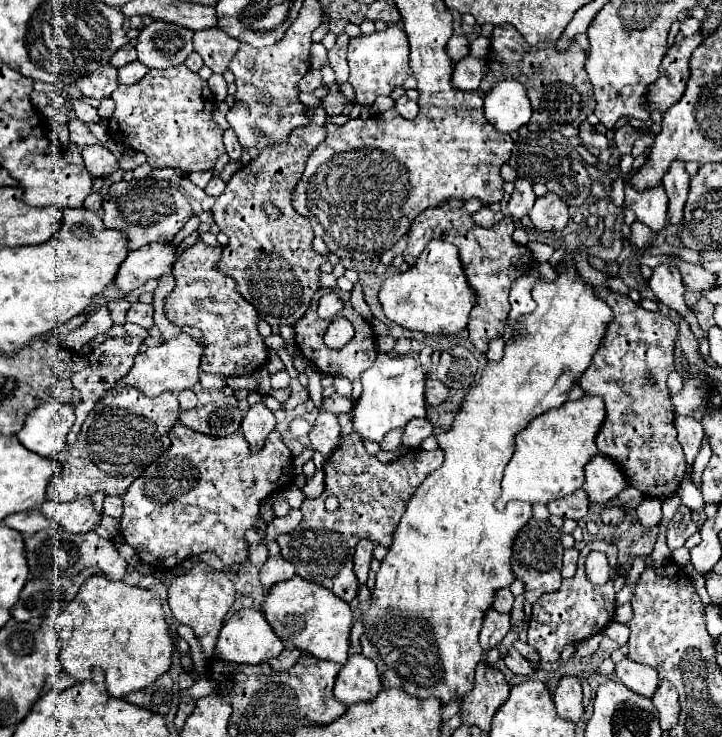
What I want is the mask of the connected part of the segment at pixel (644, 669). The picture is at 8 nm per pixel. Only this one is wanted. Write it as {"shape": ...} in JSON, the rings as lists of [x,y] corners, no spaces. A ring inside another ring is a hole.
{"shape":[[[623,659],[615,665],[615,677],[623,685],[627,685],[631,691],[635,691],[643,697],[653,697],[657,685],[659,685],[659,677],[653,667],[635,663],[631,659]]]}

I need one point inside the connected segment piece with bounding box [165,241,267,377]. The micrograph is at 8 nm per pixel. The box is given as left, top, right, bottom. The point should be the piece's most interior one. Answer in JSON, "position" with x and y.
{"position":[204,298]}

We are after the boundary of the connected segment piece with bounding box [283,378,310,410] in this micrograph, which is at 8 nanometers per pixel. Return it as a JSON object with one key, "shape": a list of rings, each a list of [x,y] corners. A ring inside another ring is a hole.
{"shape":[[[296,378],[291,379],[289,388],[291,390],[291,395],[283,404],[285,410],[295,408],[295,406],[305,402],[310,397],[308,388],[301,385]]]}

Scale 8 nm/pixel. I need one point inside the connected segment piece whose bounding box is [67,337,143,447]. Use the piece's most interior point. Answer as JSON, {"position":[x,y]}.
{"position":[110,361]}

